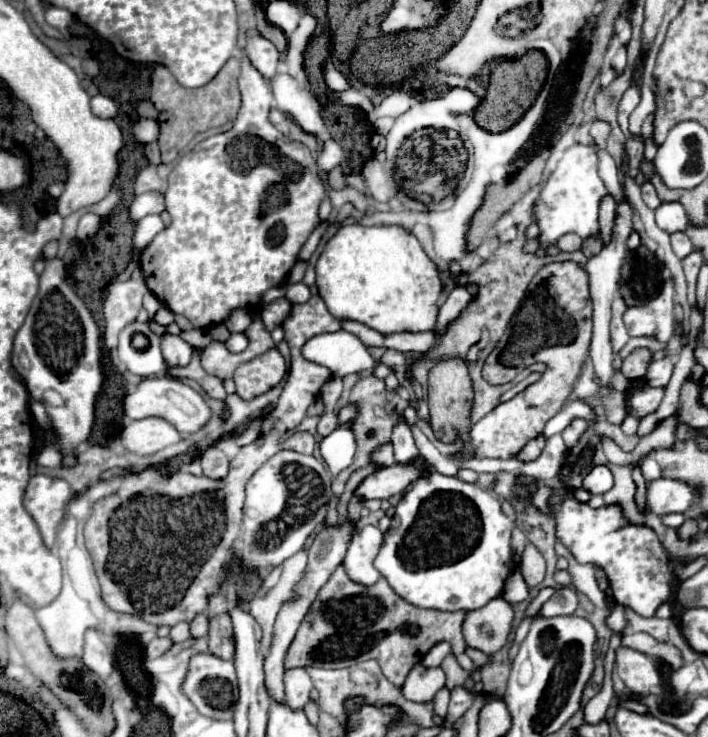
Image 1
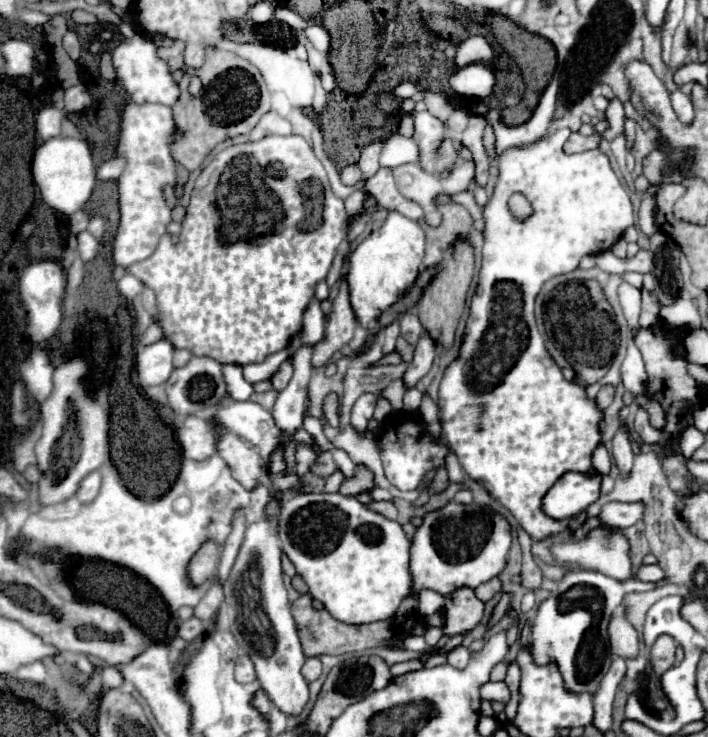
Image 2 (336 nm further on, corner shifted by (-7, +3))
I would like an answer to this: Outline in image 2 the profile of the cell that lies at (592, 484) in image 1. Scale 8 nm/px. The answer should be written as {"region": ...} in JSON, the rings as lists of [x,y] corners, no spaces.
{"region":[[[566,472],[544,496],[544,512],[558,520],[570,520],[584,512],[600,496],[600,480],[596,474]]]}

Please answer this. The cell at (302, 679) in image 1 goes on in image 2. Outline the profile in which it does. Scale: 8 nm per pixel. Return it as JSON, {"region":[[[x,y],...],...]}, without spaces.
{"region":[[[308,658],[308,660],[306,660],[306,664],[302,666],[302,676],[304,676],[308,682],[316,680],[316,678],[320,676],[320,672],[322,672],[320,658]]]}

